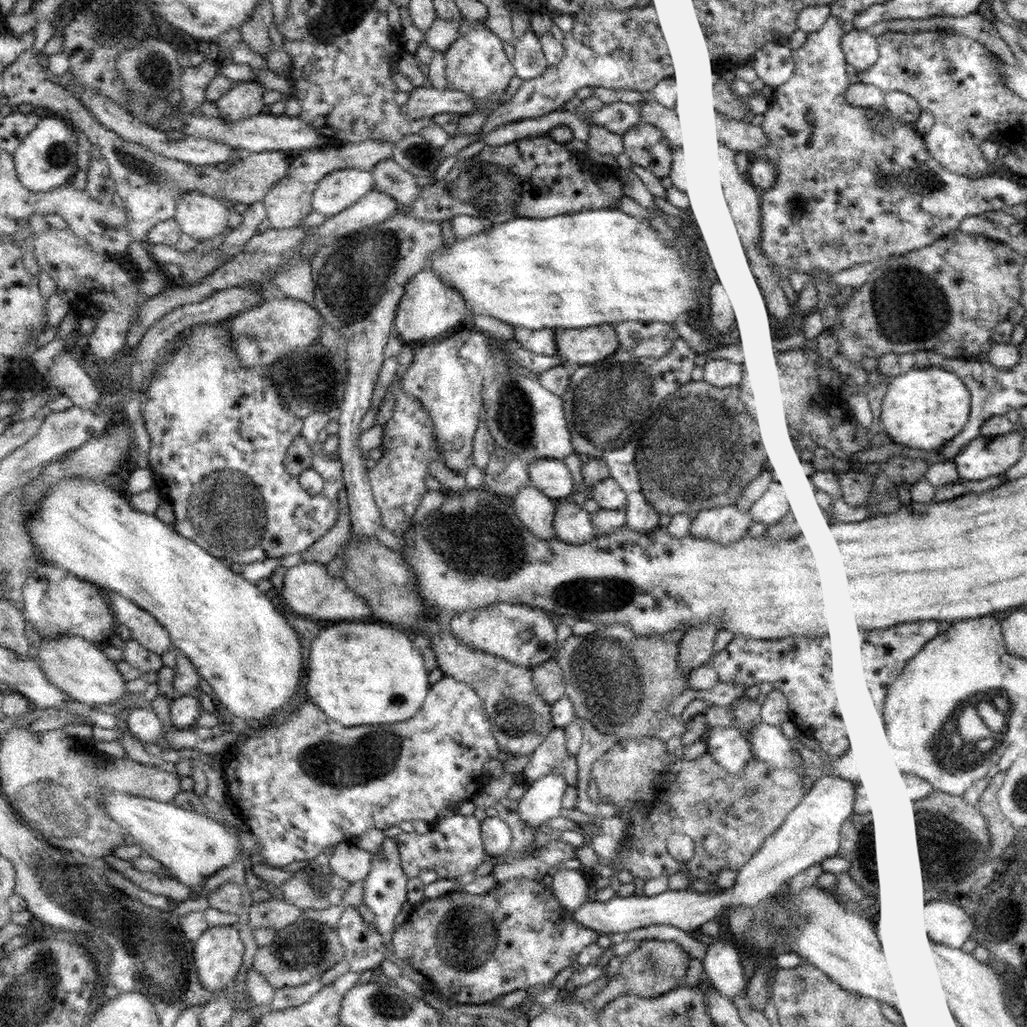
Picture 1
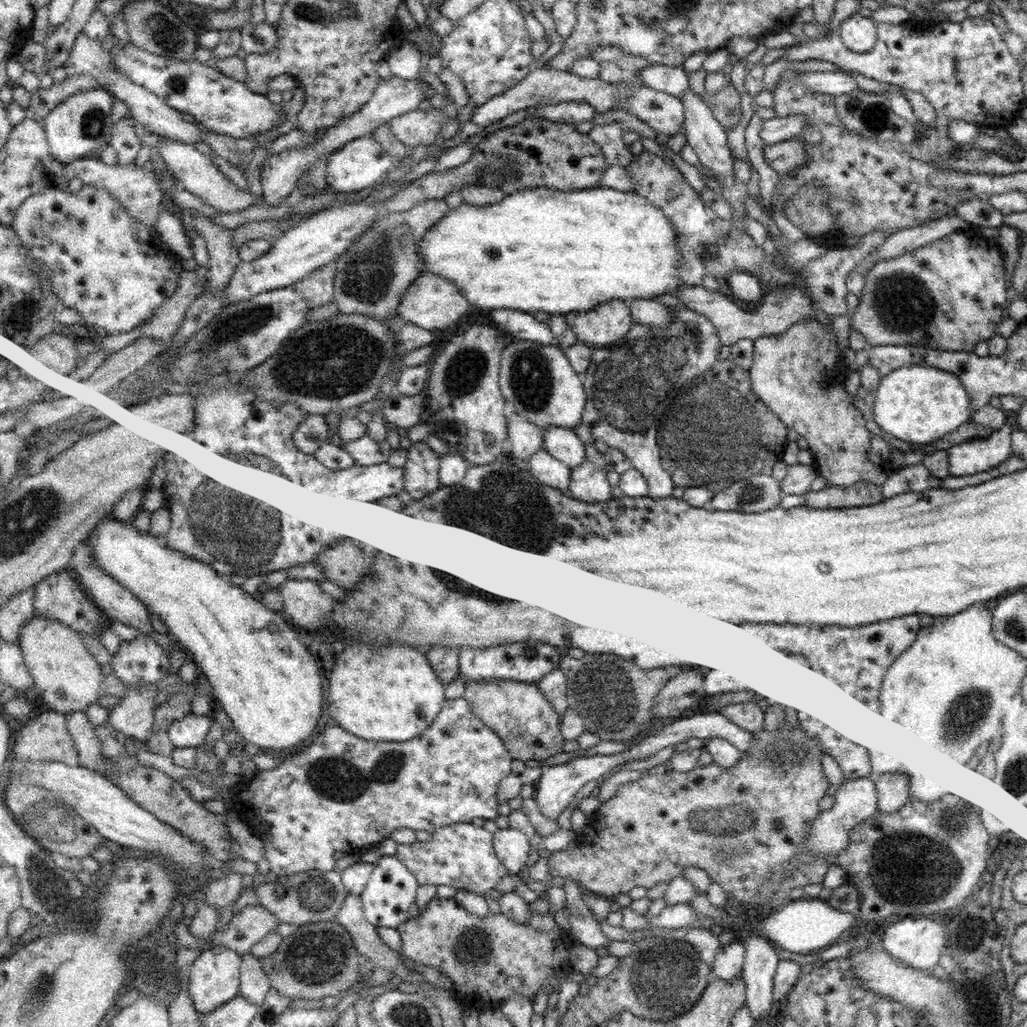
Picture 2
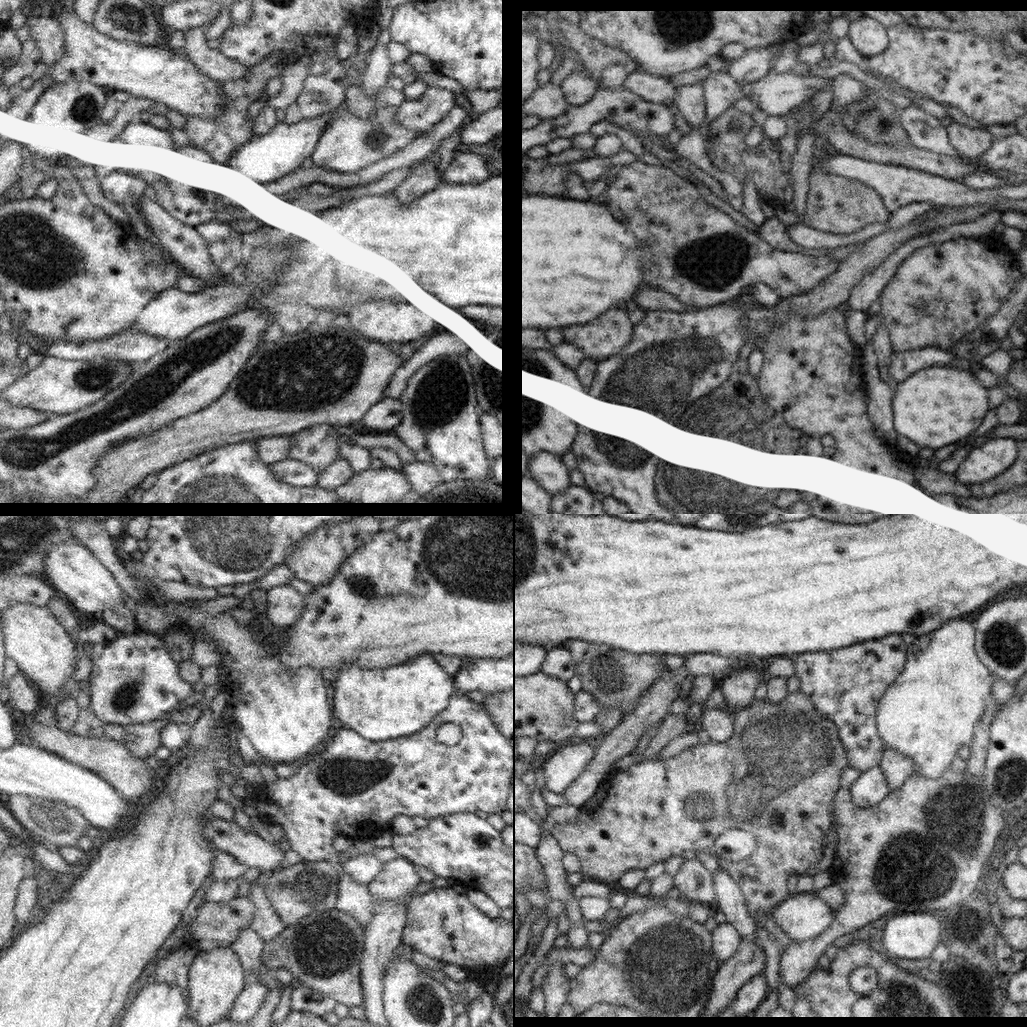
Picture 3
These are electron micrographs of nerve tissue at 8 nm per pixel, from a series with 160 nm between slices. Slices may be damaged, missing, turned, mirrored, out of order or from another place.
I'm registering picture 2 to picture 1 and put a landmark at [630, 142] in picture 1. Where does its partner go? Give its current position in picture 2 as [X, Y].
[656, 117]

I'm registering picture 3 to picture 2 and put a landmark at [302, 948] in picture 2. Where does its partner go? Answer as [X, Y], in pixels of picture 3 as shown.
[306, 938]

